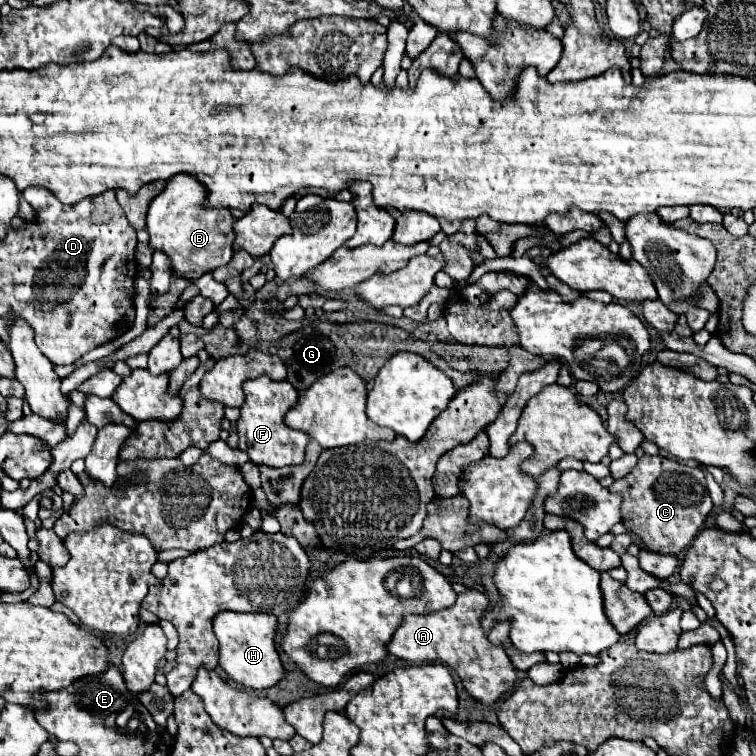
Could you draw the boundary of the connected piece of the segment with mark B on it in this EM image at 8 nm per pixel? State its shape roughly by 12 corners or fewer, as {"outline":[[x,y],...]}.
{"outline":[[172,177],[148,209],[148,247],[194,281],[234,255],[230,210]]}

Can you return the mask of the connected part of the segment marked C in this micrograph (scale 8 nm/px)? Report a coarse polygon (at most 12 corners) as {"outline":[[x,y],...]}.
{"outline":[[644,455],[610,485],[650,551],[682,553],[714,507],[700,469]]}

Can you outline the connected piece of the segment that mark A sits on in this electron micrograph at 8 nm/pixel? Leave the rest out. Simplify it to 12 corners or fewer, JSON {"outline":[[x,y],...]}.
{"outline":[[488,599],[406,613],[386,651],[446,665],[482,705],[514,689],[516,669],[482,633]]}

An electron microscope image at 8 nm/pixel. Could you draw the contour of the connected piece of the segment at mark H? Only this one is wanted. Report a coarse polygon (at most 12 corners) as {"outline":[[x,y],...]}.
{"outline":[[222,611],[218,663],[250,689],[274,687],[284,667],[274,615]]}

